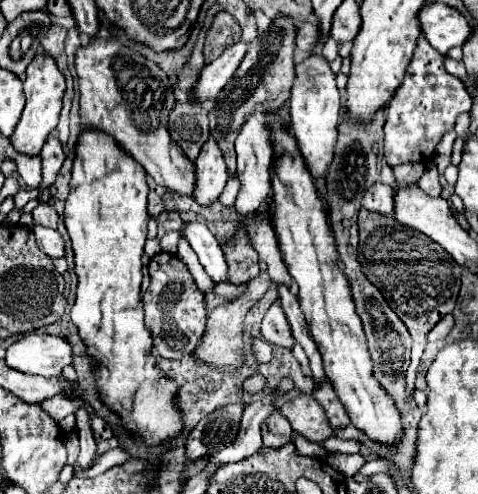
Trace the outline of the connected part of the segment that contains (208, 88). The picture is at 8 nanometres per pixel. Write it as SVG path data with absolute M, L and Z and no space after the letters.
M238 41L232 47L228 47L216 61L212 61L202 69L198 83L194 87L194 97L198 103L206 103L208 99L214 99L218 91L222 91L222 87L230 81L240 61L244 59L248 47L250 47L248 41Z

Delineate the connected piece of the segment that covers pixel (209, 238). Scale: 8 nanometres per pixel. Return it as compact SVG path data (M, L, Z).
M188 223L184 229L184 235L190 243L190 247L196 251L200 265L210 275L214 283L226 283L228 281L228 265L224 261L224 253L216 241L216 237L210 233L210 229L204 223Z

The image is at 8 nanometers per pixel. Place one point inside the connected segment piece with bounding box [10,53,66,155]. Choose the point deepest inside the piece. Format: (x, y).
(44, 85)

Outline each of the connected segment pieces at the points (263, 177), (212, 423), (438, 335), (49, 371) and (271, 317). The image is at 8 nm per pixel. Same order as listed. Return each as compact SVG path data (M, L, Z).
M252 115L238 139L236 139L236 153L238 153L238 181L240 181L240 191L236 197L236 213L240 217L250 217L254 215L262 203L266 203L270 199L270 169L272 169L272 143L270 143L270 133L266 131L266 117L262 115Z
M224 405L214 413L200 419L200 423L190 431L186 439L186 459L198 461L212 455L234 441L240 429L244 405Z
M450 313L450 315L444 315L444 317L442 317L442 319L434 325L434 329L430 331L428 341L438 341L438 339L444 339L444 337L450 333L452 325L454 325L454 315L452 315L452 313Z
M40 330L26 332L22 339L6 349L6 365L40 377L58 377L62 367L70 365L72 347L64 339L42 333Z
M274 303L264 321L262 321L262 337L266 337L272 345L280 345L280 347L294 347L294 339L290 335L290 325L288 319L280 307L280 303Z

